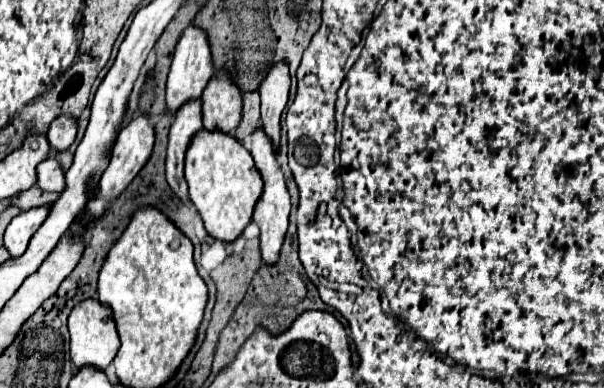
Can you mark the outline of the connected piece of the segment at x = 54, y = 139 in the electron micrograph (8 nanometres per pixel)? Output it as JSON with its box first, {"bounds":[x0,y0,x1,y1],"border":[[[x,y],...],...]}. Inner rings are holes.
{"bounds":[49,114,77,152],"border":[[[67,114],[59,116],[49,128],[49,146],[51,146],[51,150],[53,152],[67,150],[75,142],[75,134],[77,134],[75,118],[71,118]]]}

